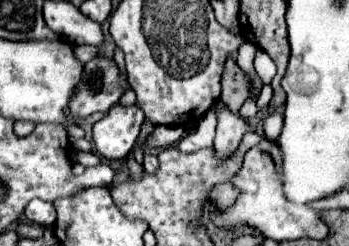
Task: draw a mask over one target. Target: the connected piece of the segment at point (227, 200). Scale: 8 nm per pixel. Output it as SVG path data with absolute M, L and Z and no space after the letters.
M222 182L222 184L216 184L212 190L210 190L210 200L214 206L218 208L228 208L234 198L238 196L238 188L234 188L234 184L228 184L228 182Z

